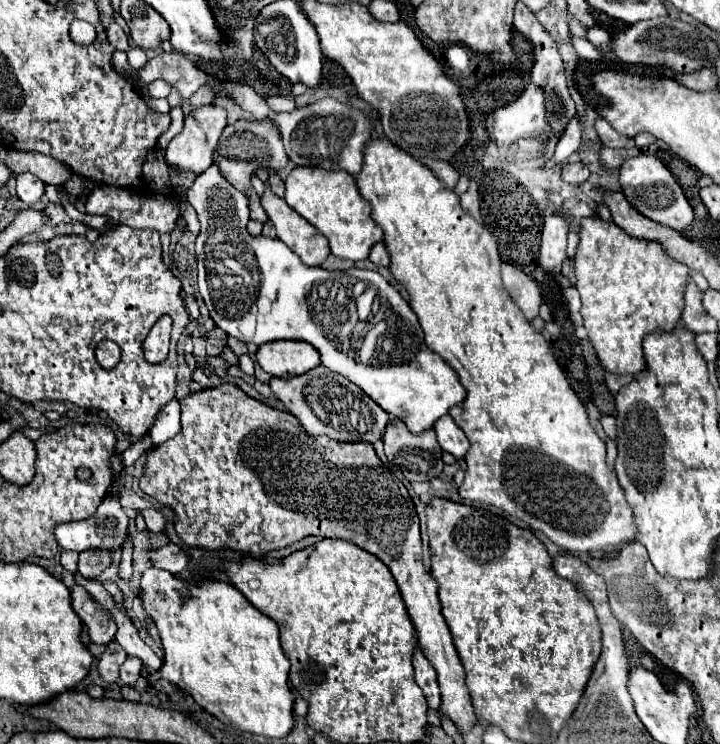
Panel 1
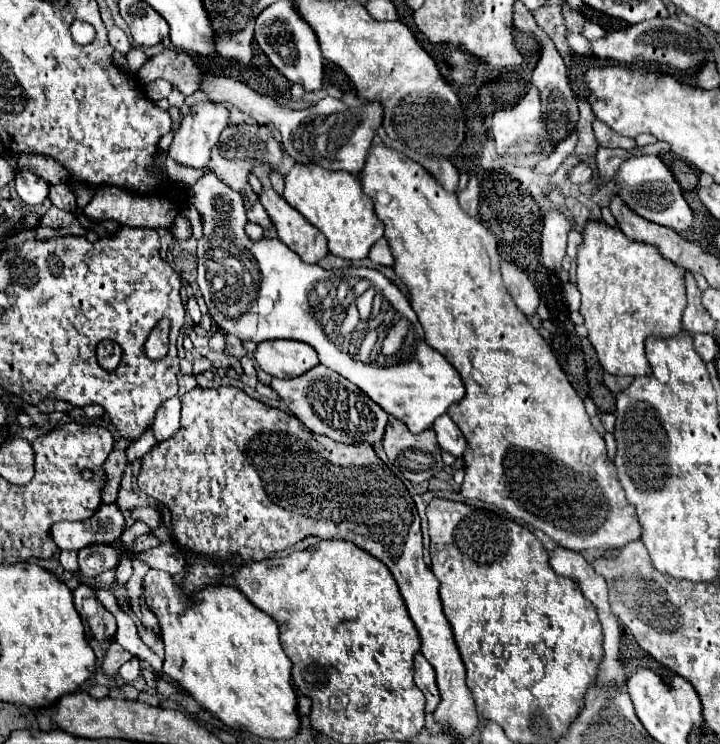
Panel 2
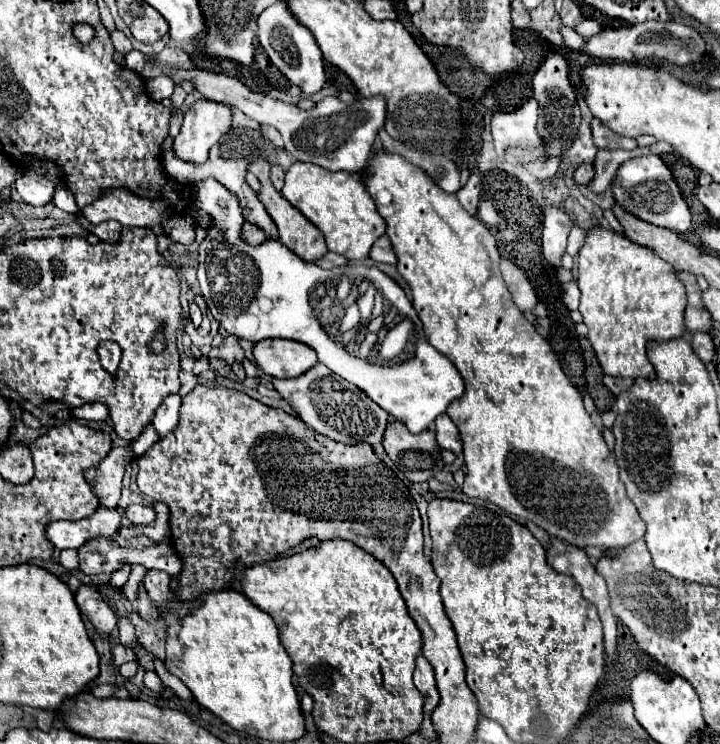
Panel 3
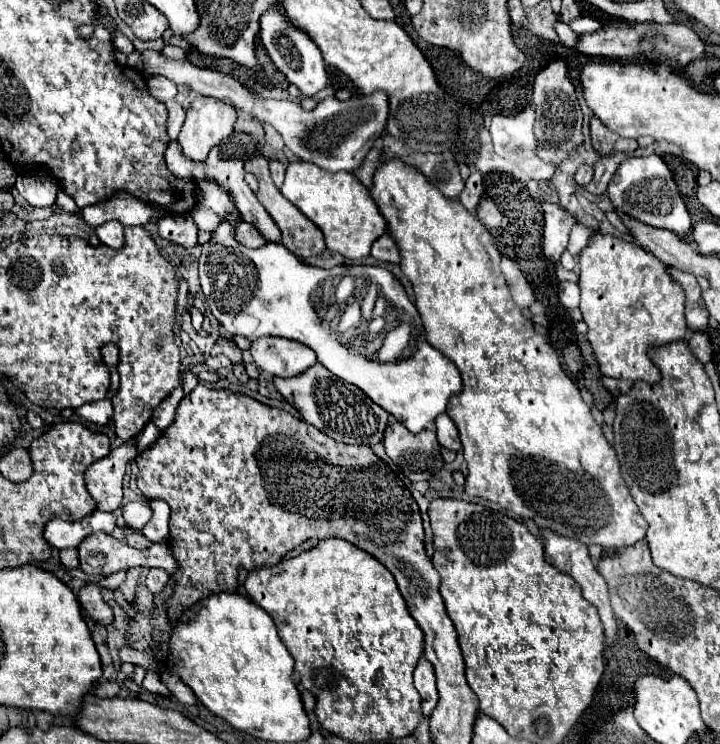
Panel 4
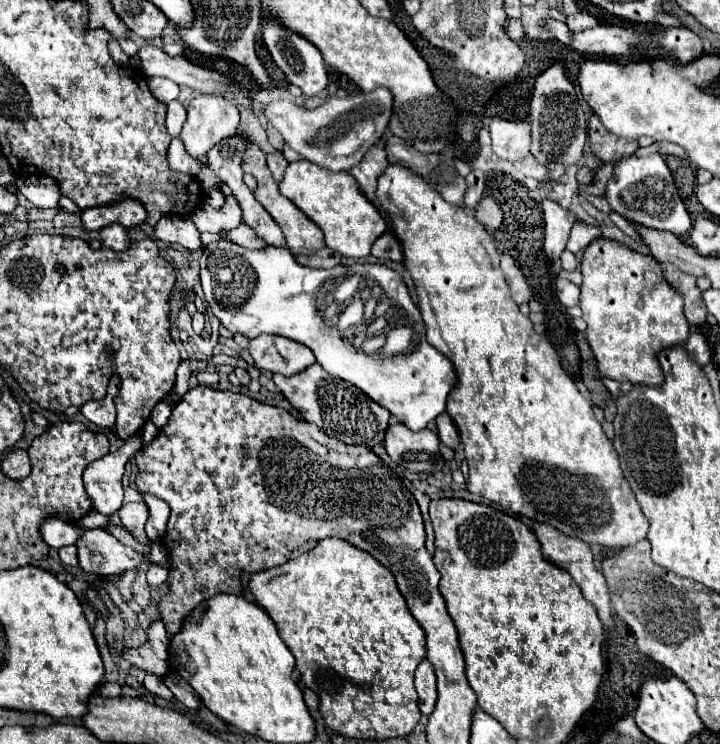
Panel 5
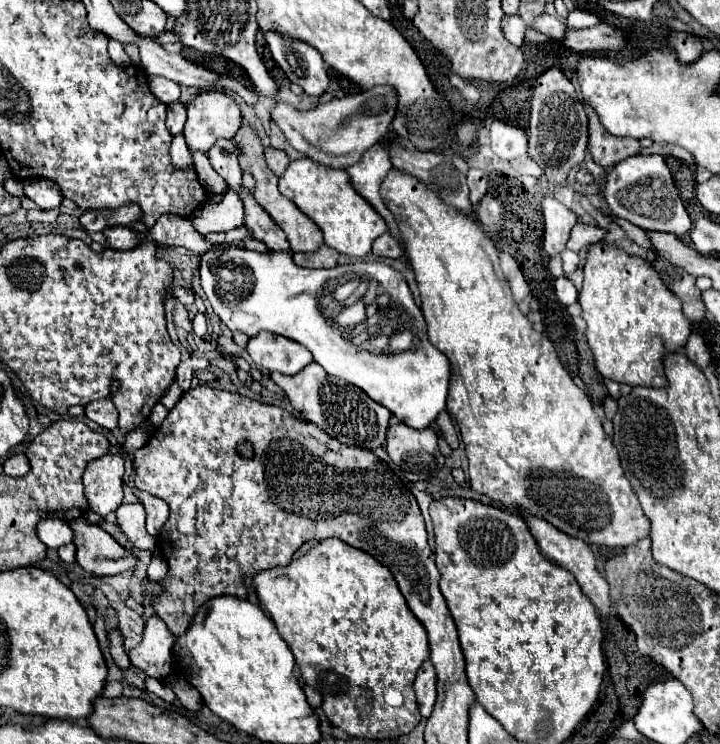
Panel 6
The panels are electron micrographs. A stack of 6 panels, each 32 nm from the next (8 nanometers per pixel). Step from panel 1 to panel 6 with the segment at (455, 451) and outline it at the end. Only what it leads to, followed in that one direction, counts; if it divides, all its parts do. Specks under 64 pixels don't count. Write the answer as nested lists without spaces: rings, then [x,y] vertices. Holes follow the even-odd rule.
[[[440,412],[440,414],[438,414],[438,418],[436,418],[436,424],[438,424],[438,428],[440,428],[442,438],[450,444],[450,448],[458,448],[460,440],[458,440],[456,428],[454,428],[454,424],[452,424],[452,420],[450,420],[448,412]]]

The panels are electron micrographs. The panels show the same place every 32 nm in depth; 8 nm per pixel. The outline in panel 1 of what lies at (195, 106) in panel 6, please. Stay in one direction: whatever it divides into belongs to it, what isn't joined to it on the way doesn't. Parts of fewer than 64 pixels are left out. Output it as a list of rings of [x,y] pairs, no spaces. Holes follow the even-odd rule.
[[[202,106],[198,110],[194,110],[190,116],[186,116],[184,122],[184,130],[172,138],[172,142],[166,148],[166,164],[174,170],[186,170],[186,172],[194,172],[200,174],[204,172],[208,166],[212,166],[214,158],[214,148],[220,140],[220,134],[226,126],[226,110],[216,108],[216,106]]]

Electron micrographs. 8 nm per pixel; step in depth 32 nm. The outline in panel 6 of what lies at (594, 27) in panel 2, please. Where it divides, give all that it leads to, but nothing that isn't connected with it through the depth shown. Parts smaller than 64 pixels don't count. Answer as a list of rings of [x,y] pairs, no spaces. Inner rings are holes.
[[[574,10],[566,18],[568,28],[588,28],[588,26],[592,26],[596,22],[598,22],[598,18],[592,16],[590,12],[584,12],[584,10]]]

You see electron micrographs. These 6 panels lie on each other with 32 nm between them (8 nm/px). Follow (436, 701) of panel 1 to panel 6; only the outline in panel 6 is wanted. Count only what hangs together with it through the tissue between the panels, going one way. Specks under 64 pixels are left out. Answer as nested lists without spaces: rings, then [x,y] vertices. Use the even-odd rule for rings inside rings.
[[[424,662],[416,674],[414,690],[418,696],[418,708],[422,716],[430,716],[436,704],[436,672],[430,662]]]

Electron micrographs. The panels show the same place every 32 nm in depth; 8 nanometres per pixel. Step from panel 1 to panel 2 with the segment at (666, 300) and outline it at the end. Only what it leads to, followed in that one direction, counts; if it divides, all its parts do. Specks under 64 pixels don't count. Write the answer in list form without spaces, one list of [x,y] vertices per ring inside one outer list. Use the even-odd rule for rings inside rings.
[[[588,220],[584,230],[582,230],[582,244],[578,246],[578,256],[576,256],[576,286],[582,294],[582,306],[580,306],[580,314],[584,316],[584,326],[588,328],[588,340],[592,342],[598,360],[602,364],[602,368],[608,374],[616,374],[616,376],[640,376],[640,374],[648,374],[650,372],[650,364],[646,360],[644,354],[644,340],[648,336],[674,336],[680,332],[680,324],[682,324],[682,312],[686,308],[686,292],[684,292],[684,276],[686,276],[686,268],[672,264],[670,260],[666,260],[664,256],[658,256],[658,250],[652,244],[638,244],[638,240],[630,240],[628,236],[624,236],[624,232],[620,228],[612,228],[604,222],[596,222],[596,220]]]

